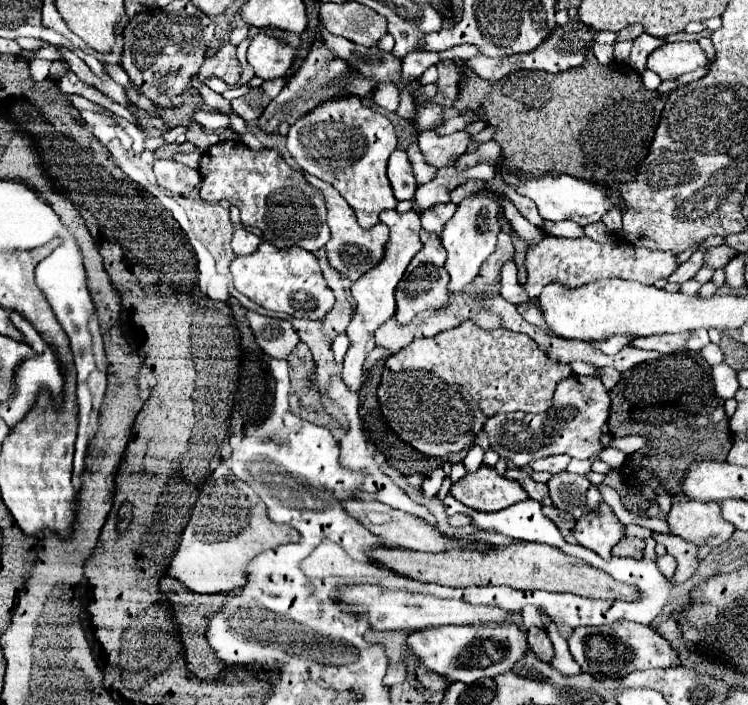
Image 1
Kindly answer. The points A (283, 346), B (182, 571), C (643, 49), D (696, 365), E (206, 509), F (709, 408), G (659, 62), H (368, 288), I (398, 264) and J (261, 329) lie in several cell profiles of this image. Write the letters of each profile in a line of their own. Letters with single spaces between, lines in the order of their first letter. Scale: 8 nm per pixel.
A J
B E
C
D F
G
H I

